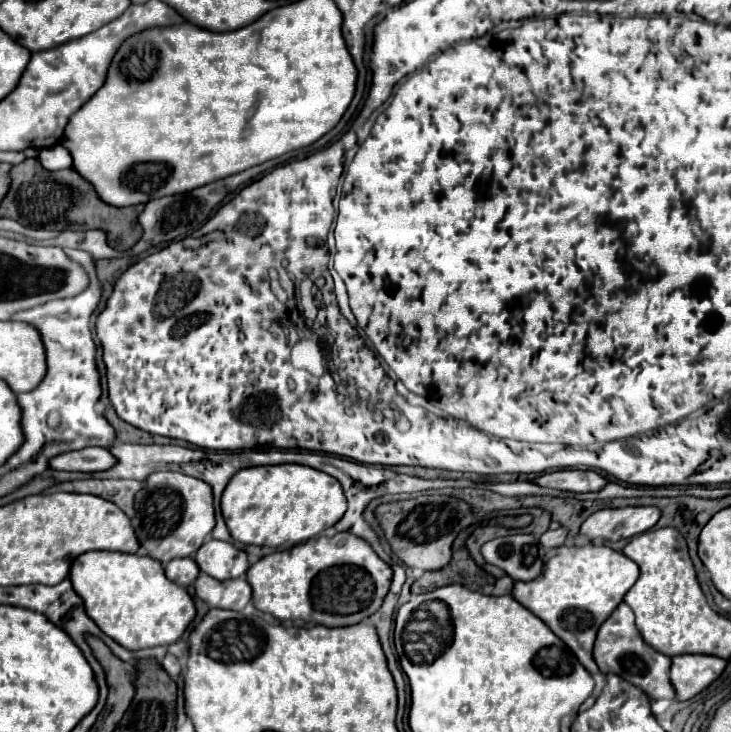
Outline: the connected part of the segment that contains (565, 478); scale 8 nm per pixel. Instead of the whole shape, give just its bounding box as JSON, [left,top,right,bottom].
[536,469,608,493]

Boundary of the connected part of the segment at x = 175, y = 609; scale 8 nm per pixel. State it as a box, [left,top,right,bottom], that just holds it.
[70,551,196,651]

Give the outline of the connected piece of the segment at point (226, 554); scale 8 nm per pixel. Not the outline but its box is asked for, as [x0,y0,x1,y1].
[194,539,248,581]

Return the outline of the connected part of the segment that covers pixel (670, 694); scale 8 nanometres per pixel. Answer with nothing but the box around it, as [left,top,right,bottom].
[594,603,676,699]

